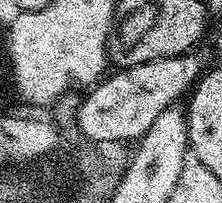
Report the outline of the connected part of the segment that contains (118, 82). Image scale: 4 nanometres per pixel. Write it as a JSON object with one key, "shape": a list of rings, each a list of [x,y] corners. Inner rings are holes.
{"shape":[[[200,50],[136,63],[113,72],[116,73],[114,75],[109,74],[95,84],[85,94],[84,101],[79,102],[74,115],[83,135],[88,138],[85,140],[95,144],[139,140],[154,123],[154,118],[164,115],[176,99],[182,99],[195,86],[206,67],[206,55]]]}

